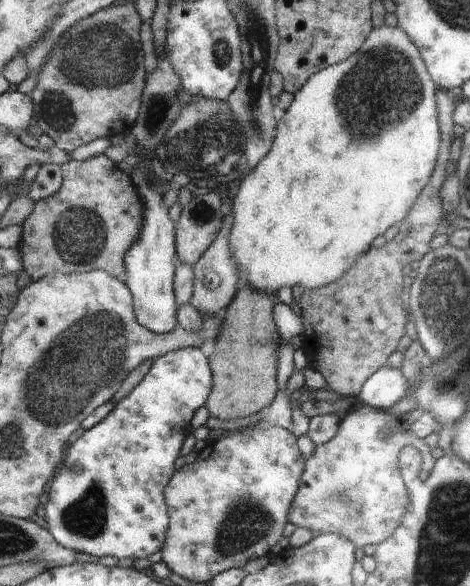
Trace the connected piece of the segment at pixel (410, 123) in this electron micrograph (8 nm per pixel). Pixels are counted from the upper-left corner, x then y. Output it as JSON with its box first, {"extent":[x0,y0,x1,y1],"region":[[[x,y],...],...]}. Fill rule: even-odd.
{"extent":[227,24,443,297],"region":[[[385,24],[374,28],[355,55],[332,65],[332,68],[323,70],[324,72],[318,71],[312,76],[312,80],[307,81],[304,92],[294,95],[294,101],[288,110],[279,113],[274,143],[269,154],[248,174],[247,178],[242,180],[238,194],[227,207],[234,218],[229,246],[239,268],[241,282],[247,283],[261,293],[270,293],[275,297],[283,286],[292,289],[299,285],[303,288],[318,289],[345,275],[346,270],[350,270],[373,247],[373,240],[377,236],[385,235],[388,228],[400,224],[407,217],[408,212],[418,202],[423,189],[430,183],[439,164],[443,130],[437,107],[437,95],[441,89],[430,76],[418,46],[411,41],[403,29]]]}

